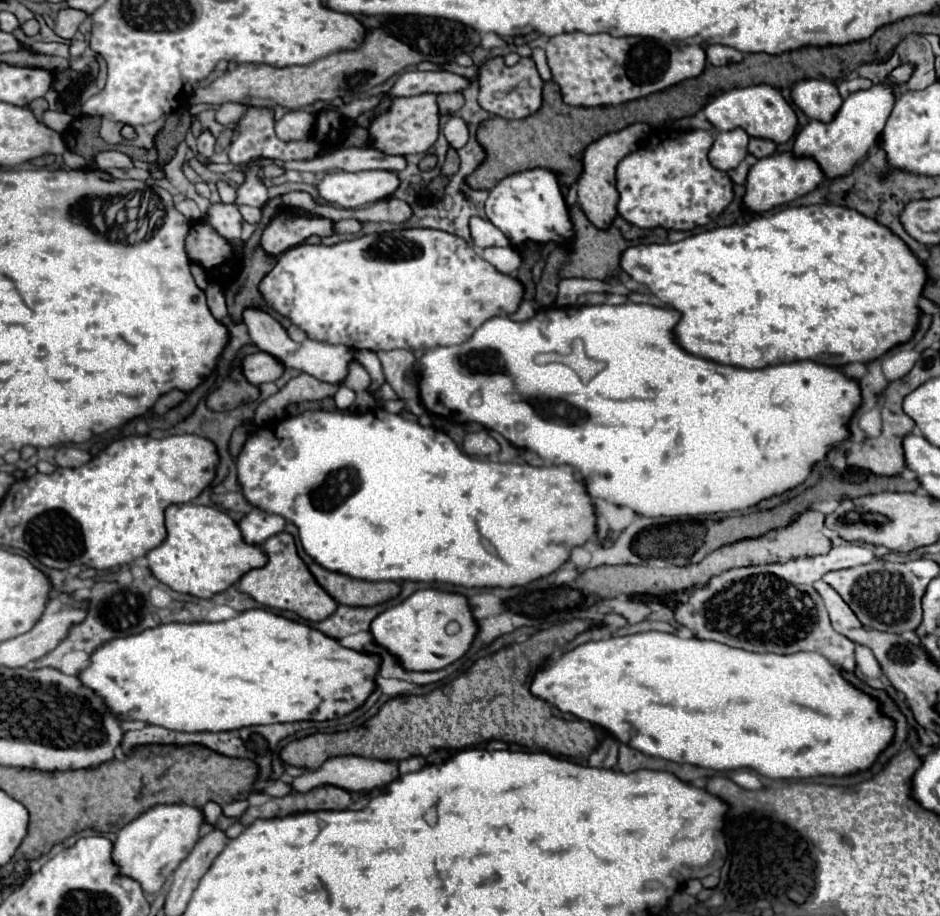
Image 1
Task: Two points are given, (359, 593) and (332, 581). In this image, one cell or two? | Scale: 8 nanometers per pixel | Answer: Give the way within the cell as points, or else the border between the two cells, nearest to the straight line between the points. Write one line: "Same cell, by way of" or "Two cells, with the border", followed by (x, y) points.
Same cell, by way of (349, 582)

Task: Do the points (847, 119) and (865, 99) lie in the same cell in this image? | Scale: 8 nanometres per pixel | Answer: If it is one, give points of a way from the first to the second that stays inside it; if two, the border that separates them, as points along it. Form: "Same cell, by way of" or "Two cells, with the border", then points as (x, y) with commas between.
Same cell, by way of (854, 106)

